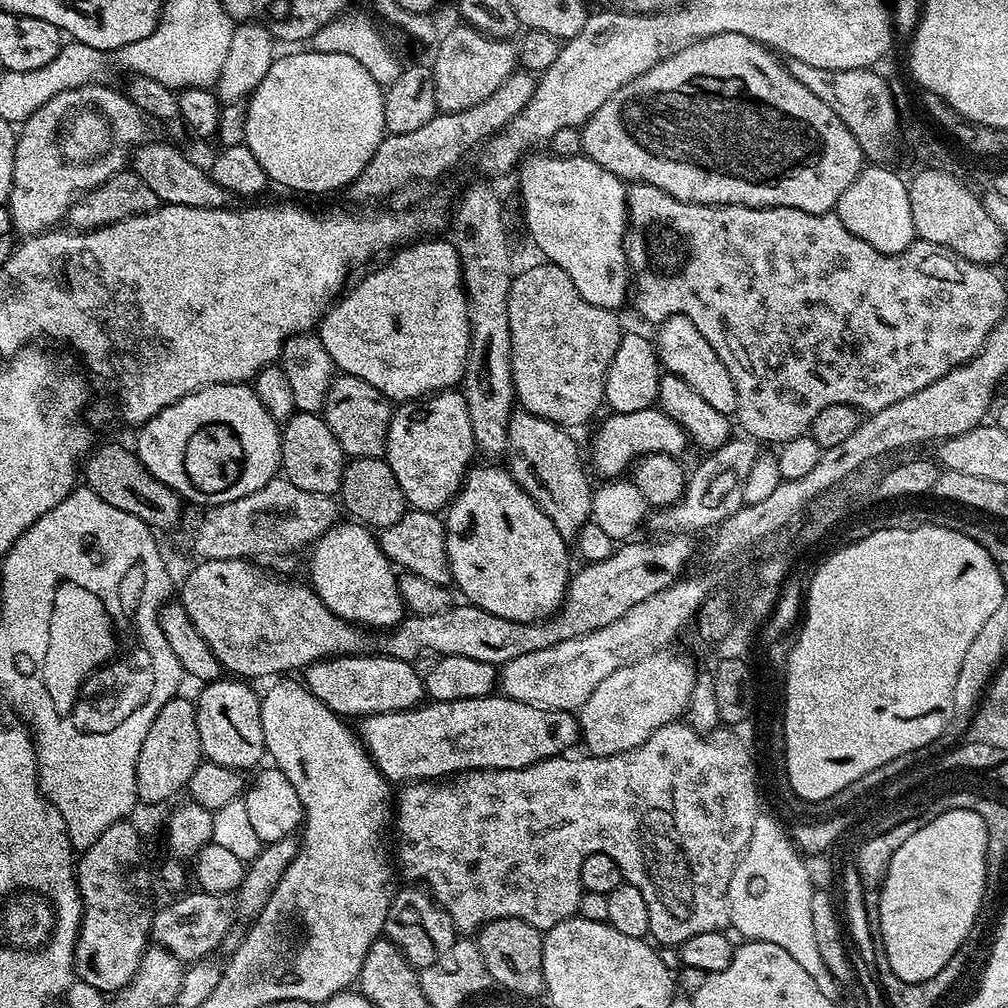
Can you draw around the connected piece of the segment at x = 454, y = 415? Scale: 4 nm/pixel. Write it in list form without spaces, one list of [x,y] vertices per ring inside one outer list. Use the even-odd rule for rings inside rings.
[[[445,390],[427,398],[406,400],[393,407],[386,459],[412,508],[435,513],[447,509],[464,487],[464,478],[474,464],[472,455],[477,452],[463,391]]]

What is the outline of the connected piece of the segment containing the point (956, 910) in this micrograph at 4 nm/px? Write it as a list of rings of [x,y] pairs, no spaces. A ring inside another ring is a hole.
[[[958,809],[950,810],[948,813],[942,814],[941,817],[935,818],[934,822],[930,822],[928,826],[919,830],[918,834],[913,834],[907,842],[903,842],[902,846],[898,846],[898,854],[894,854],[894,858],[888,867],[888,873],[884,880],[884,887],[880,890],[880,912],[881,912],[881,930],[882,942],[884,943],[883,952],[888,959],[890,970],[894,974],[898,974],[898,978],[902,978],[911,984],[921,984],[930,978],[934,978],[938,974],[938,970],[942,970],[942,966],[946,966],[946,962],[950,962],[950,958],[955,952],[961,951],[965,947],[964,939],[972,932],[972,927],[976,924],[976,915],[980,912],[980,907],[984,904],[984,892],[986,893],[986,885],[988,883],[988,831],[986,830],[986,822],[974,810]]]

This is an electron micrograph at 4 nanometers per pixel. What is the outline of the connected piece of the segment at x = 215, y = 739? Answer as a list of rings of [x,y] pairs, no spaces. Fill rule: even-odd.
[[[240,678],[209,680],[201,687],[204,689],[201,690],[200,697],[195,697],[198,738],[202,742],[204,760],[212,760],[218,766],[226,766],[233,770],[249,770],[248,768],[252,767],[252,769],[255,769],[261,763],[261,761],[259,762],[260,759],[265,759],[266,749],[264,747],[264,735],[262,734],[260,696],[248,684],[251,683]]]

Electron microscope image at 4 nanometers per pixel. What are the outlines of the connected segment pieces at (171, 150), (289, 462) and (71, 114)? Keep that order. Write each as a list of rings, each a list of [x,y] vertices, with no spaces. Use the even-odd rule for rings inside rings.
[[[141,143],[131,153],[130,168],[164,204],[177,204],[191,208],[226,208],[230,204],[230,193],[214,182],[207,171],[204,172],[188,156],[183,156],[172,144]]]
[[[297,412],[281,429],[281,469],[284,478],[300,490],[333,497],[340,491],[346,457],[338,438],[324,418],[315,412]]]
[[[104,82],[59,92],[46,102],[46,106],[34,110],[32,117],[23,121],[16,138],[14,182],[6,205],[17,237],[39,236],[41,232],[59,225],[56,223],[76,203],[78,194],[92,192],[98,185],[105,184],[113,171],[123,165],[120,163],[129,159],[130,150],[135,149],[144,138],[144,113],[121,89],[120,92],[116,88],[107,88]]]

